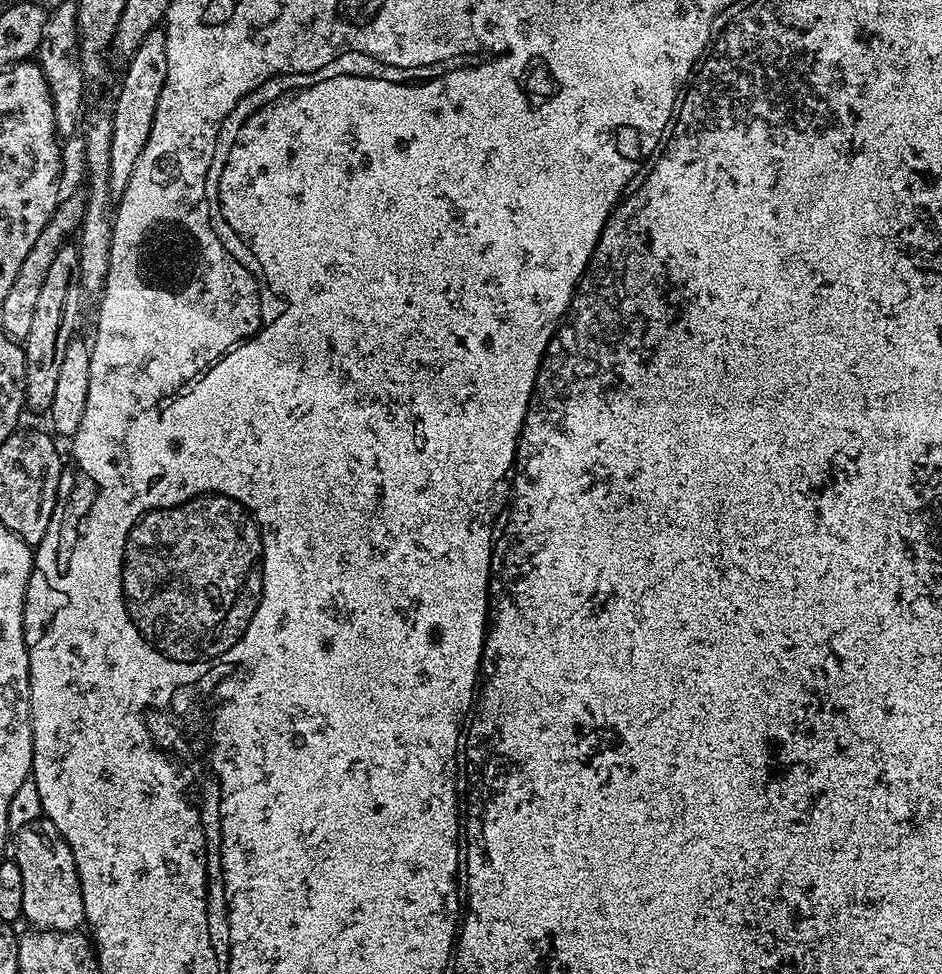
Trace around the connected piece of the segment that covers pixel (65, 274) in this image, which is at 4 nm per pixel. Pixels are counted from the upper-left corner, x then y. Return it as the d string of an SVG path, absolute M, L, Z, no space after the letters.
M69 242L54 254L54 262L50 265L50 271L46 274L46 282L42 285L42 291L38 293L38 303L34 306L34 322L30 322L30 334L26 334L23 340L24 365L26 366L26 390L24 391L24 403L27 411L47 413L54 402L54 389L58 382L58 373L62 366L62 357L66 354L66 346L77 335L76 319L80 316L80 267L78 258L80 253L75 243Z

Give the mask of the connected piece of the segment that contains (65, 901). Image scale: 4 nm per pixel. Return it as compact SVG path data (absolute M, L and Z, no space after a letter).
M47 818L26 822L22 830L14 834L14 859L22 870L23 919L40 930L71 931L84 924L82 886L78 878L78 866L74 854L62 838L58 826Z

